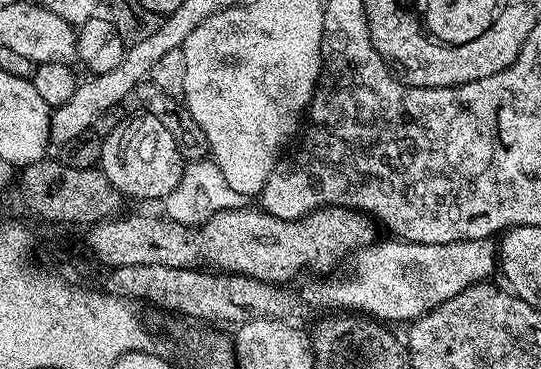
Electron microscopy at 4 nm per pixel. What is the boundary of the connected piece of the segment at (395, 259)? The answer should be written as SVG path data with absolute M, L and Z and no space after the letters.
M387 237L387 240L376 241L361 247L358 251L350 256L349 264L351 263L351 272L348 275L343 275L340 279L331 279L328 283L323 283L315 291L315 299L319 303L328 303L331 309L348 309L353 313L364 313L366 316L372 317L377 321L386 321L388 324L403 323L402 325L410 324L416 319L420 319L422 315L428 315L431 310L437 305L441 305L445 301L449 301L461 293L465 289L469 289L474 283L482 283L492 278L491 274L496 274L497 271L497 247L491 239L470 239L469 241L457 241L456 243L446 243L445 245L425 245L424 243L405 243L394 237Z

